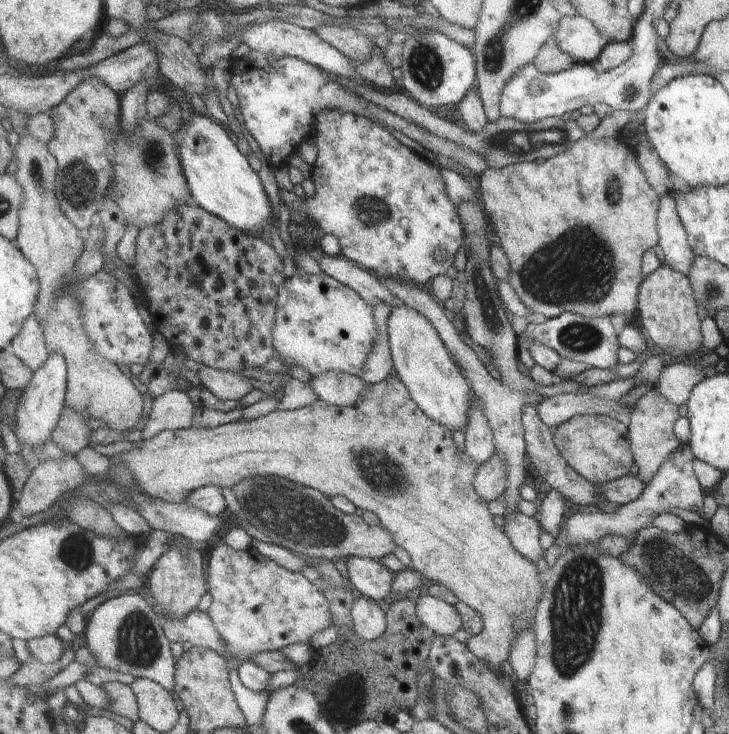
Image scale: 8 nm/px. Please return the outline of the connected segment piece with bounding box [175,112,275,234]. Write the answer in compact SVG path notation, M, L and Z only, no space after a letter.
M194 112L191 121L175 134L182 169L197 204L245 232L264 232L265 226L275 223L269 196L248 158L233 144L223 124Z

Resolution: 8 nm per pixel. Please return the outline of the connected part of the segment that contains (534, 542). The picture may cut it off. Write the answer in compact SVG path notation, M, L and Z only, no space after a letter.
M521 511L509 513L504 515L503 529L511 544L529 560L535 563L545 555L539 542L542 524L534 517L527 516Z

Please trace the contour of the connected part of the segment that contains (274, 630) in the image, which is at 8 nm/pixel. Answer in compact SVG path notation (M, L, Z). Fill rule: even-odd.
M223 541L218 547L214 547L208 562L208 584L212 603L207 612L214 620L219 634L226 640L228 656L223 658L227 660L229 668L239 668L245 661L250 660L251 655L257 653L281 651L282 648L294 644L308 645L317 632L323 632L332 625L330 601L302 572L296 573L279 566L277 562L255 552L253 548L238 551Z

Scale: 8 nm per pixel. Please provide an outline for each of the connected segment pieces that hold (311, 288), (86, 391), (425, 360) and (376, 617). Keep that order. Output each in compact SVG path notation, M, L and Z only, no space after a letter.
M299 272L289 277L281 287L273 336L278 360L287 367L301 366L311 378L339 371L361 377L373 352L374 344L380 337L374 307L355 292L355 289L328 274L299 276Z
M24 130L15 147L17 170L15 176L24 188L24 201L20 208L18 247L37 268L40 295L34 315L44 328L50 353L61 353L68 364L68 391L66 404L76 411L84 411L92 418L102 420L104 426L125 432L135 428L143 418L143 397L123 370L104 357L95 346L84 323L84 306L78 298L81 281L74 285L68 279L76 274L78 260L86 247L79 229L67 218L58 201L56 176L58 160L47 143L35 139Z
M405 304L395 307L388 320L390 349L394 368L410 389L415 402L433 420L439 421L452 432L464 430L469 423L470 404L475 398L470 381L461 374L461 367L453 362L450 349L439 336L434 324L423 313Z
M365 596L357 599L352 608L355 634L366 641L379 639L388 629L386 612L379 608L379 604Z

